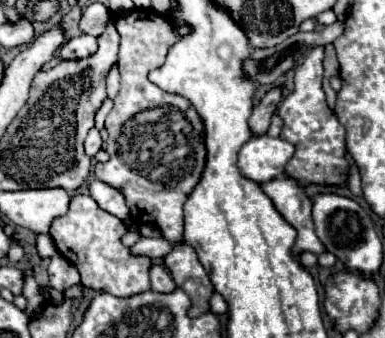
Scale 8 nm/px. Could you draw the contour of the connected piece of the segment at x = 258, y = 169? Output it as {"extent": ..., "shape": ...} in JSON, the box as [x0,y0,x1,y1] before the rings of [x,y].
{"extent":[239,136,295,184],"shape":[[[271,136],[251,138],[239,152],[239,170],[245,178],[263,184],[281,178],[285,164],[293,156],[295,146]]]}

